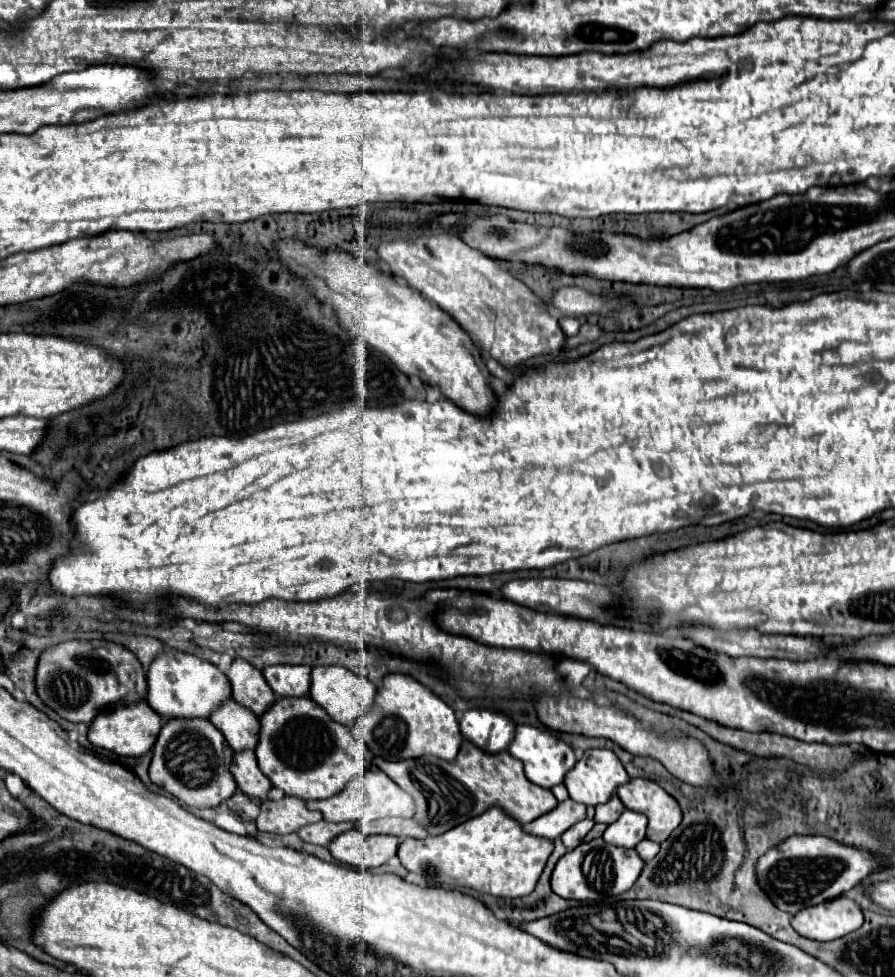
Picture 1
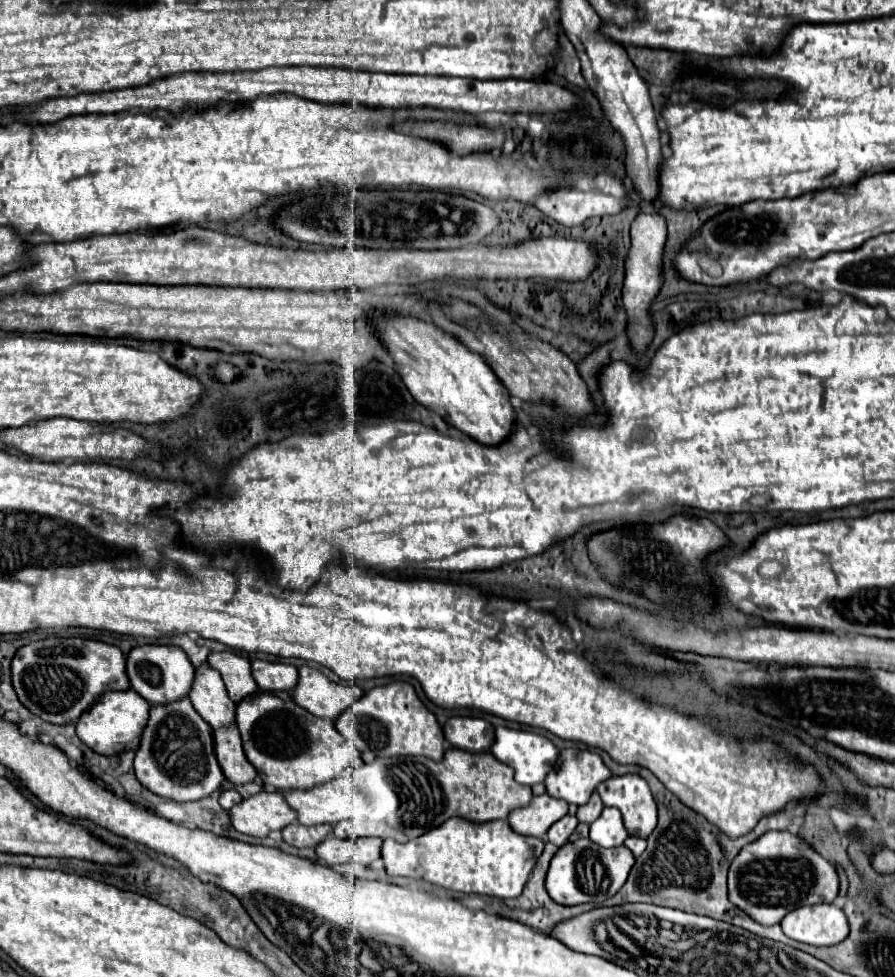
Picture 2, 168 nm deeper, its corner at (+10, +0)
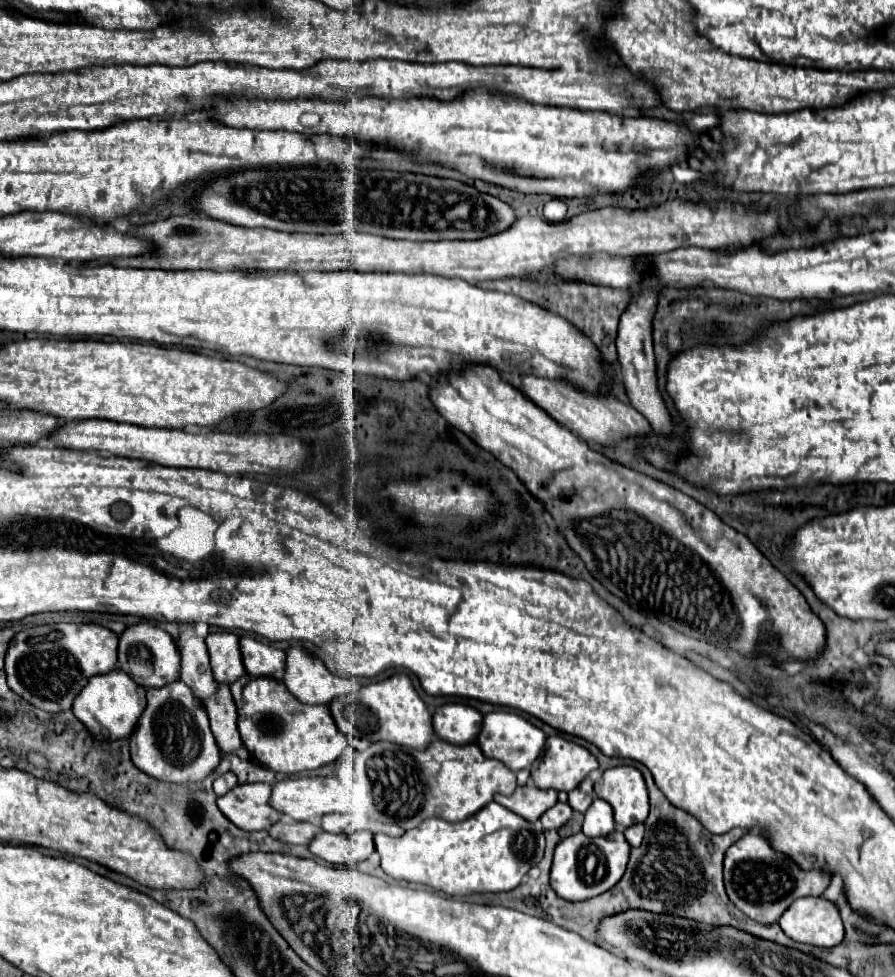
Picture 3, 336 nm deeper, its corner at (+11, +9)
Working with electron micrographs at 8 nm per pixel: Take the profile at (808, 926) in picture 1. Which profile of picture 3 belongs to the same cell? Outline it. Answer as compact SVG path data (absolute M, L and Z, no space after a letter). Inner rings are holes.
M800 898L782 914L780 928L796 942L832 948L842 942L844 926L836 904L826 898Z

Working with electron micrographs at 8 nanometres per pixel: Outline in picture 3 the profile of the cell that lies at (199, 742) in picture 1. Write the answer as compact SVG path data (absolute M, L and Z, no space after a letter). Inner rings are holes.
M170 682L162 688L146 690L148 706L140 716L132 736L130 752L136 768L164 782L198 782L204 780L220 762L220 748L210 730L208 714L202 702L182 682Z

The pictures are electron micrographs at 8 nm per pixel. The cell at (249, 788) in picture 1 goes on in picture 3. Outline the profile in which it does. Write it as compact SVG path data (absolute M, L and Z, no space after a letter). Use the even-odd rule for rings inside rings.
M218 684L216 696L206 698L204 702L204 710L208 712L210 718L210 728L214 732L214 738L220 746L222 752L226 754L234 754L242 748L242 740L236 728L238 722L238 712L230 694L230 686Z

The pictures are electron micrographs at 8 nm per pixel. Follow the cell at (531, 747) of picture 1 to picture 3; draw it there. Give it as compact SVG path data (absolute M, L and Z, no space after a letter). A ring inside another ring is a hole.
M502 710L484 714L484 722L478 734L478 746L484 752L484 756L504 762L504 766L508 766L514 772L522 768L530 768L532 762L544 750L544 742L546 742L546 736L540 728L536 728L534 724L530 724L528 720L524 720L514 712L502 712Z

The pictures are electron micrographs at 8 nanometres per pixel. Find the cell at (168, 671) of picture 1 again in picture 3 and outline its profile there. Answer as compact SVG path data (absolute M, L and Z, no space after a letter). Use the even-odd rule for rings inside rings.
M134 624L120 634L118 668L124 670L134 682L138 682L144 688L160 688L164 684L178 680L180 652L176 648L174 638L166 630L152 624Z

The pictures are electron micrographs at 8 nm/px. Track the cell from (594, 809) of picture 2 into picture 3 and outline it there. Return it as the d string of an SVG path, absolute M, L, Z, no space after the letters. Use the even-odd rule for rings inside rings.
M586 778L584 782L580 782L580 786L576 786L576 790L568 792L568 804L572 806L572 810L578 812L586 812L588 806L594 800L594 790L592 790L592 780Z

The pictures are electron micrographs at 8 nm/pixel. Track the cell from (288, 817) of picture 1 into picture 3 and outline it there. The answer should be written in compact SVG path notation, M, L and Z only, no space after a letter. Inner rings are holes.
M238 784L216 800L220 812L240 830L268 830L282 818L270 804L270 784Z

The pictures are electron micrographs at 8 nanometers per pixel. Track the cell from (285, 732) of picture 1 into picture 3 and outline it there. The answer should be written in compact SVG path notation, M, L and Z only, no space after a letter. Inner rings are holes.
M238 678L230 684L236 708L238 708L238 730L250 756L262 766L282 772L298 774L332 764L346 748L346 736L340 734L328 706L324 704L302 704L298 702L284 682L268 678ZM244 680L250 680L244 686Z

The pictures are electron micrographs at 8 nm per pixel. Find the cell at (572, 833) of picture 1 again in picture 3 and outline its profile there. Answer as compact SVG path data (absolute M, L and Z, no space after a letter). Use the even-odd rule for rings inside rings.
M556 802L550 810L546 810L540 816L540 824L544 830L558 830L560 826L564 826L568 822L570 816L572 816L572 808L568 804Z

